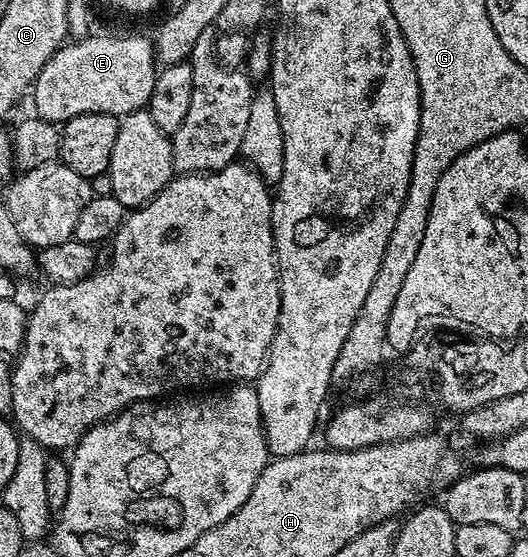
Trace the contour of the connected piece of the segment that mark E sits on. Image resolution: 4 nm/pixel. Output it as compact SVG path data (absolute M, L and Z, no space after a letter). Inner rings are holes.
M97 34L67 41L46 61L32 87L37 117L61 124L84 112L131 114L149 103L156 73L153 41L142 34Z

